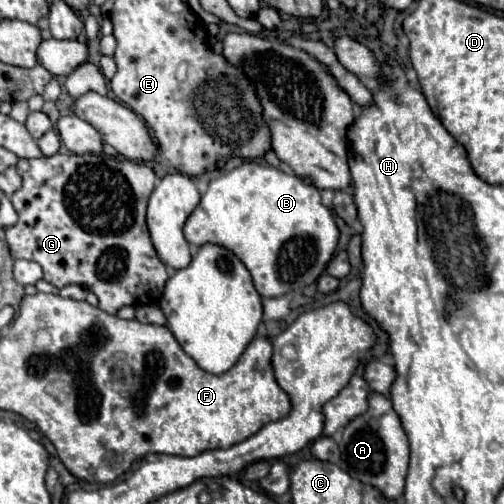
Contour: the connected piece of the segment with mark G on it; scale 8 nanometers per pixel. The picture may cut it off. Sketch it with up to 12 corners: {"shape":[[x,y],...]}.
{"shape":[[104,153],[20,159],[14,259],[100,309],[156,305],[156,175]]}

